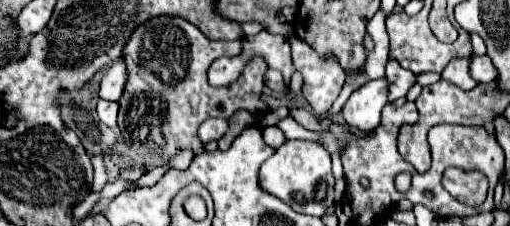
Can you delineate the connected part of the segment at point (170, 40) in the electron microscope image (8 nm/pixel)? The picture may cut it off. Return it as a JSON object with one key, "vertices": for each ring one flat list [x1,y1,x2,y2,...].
{"vertices":[[155,17,135,29,123,51,123,59,129,67,129,83,119,99,119,129,147,169,167,165,171,157,181,151,203,153,203,141,197,131,209,117,229,119,241,109,255,117,273,111,261,99,265,87,263,75,267,71,261,57,253,57,231,87,211,87,207,83,207,69,217,57,233,57,239,53,241,41,209,41,195,25,179,17]]}

